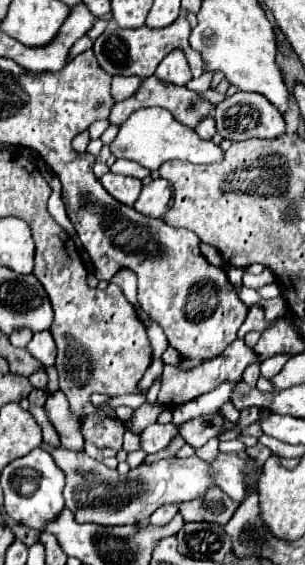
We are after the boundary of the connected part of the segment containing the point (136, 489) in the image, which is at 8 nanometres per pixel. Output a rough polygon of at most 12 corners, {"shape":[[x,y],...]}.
{"shape":[[41,444],[65,474],[79,524],[145,522],[211,488],[199,456],[119,476],[101,460]]}

